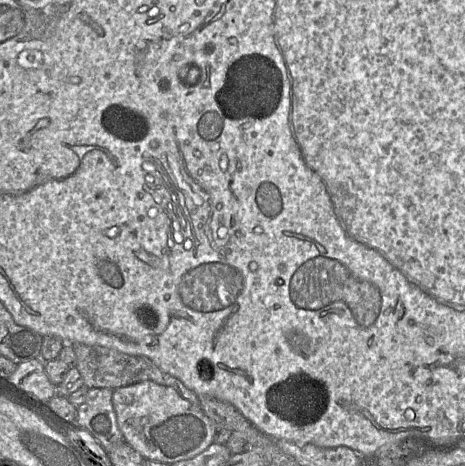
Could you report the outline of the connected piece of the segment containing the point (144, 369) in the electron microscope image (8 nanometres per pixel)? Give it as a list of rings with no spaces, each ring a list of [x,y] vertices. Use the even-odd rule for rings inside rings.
[[[82,343],[73,344],[73,349],[77,357],[76,367],[83,378],[84,385],[88,388],[110,388],[115,390],[141,381],[153,381],[174,388],[184,399],[195,406],[200,406],[198,395],[195,392],[187,388],[179,379],[163,372],[147,357],[125,354],[106,346]]]

